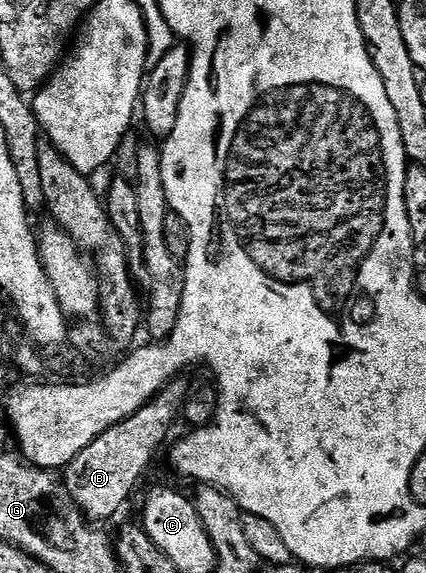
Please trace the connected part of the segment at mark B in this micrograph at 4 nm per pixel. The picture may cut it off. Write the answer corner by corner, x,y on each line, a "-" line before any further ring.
177,377
155,398
142,405
132,416
120,424
106,429
101,436
80,453
62,471
62,486
77,511
89,521
112,519
132,495
136,482
152,463
152,454
164,443
172,422
181,414
189,384

